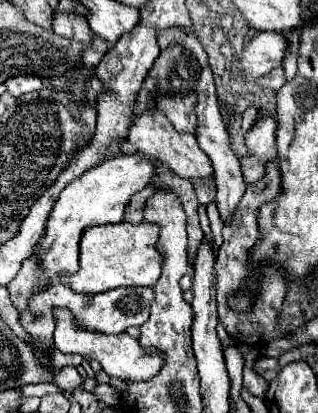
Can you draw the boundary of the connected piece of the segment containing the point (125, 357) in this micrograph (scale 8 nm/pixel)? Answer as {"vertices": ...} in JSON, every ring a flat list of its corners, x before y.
{"vertices":[[54,307,54,317,56,317,56,329,54,329,54,345,62,353,78,353,88,359,96,359,102,365,102,371,106,371,110,377,118,379,136,379,144,381,154,377,160,367,162,367,162,355,154,349,144,349,138,339,132,339,128,333,118,333,118,335,106,335,100,331,90,331,90,329,78,329,76,319,68,309]]}

